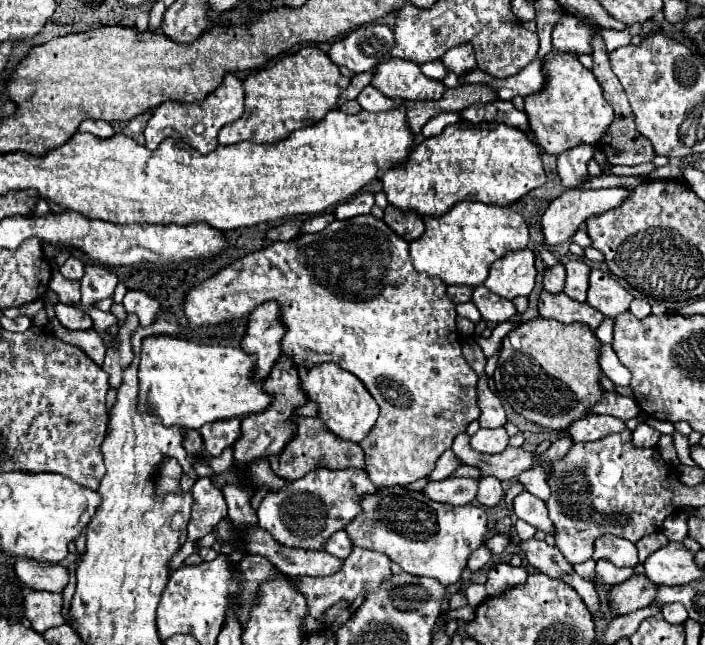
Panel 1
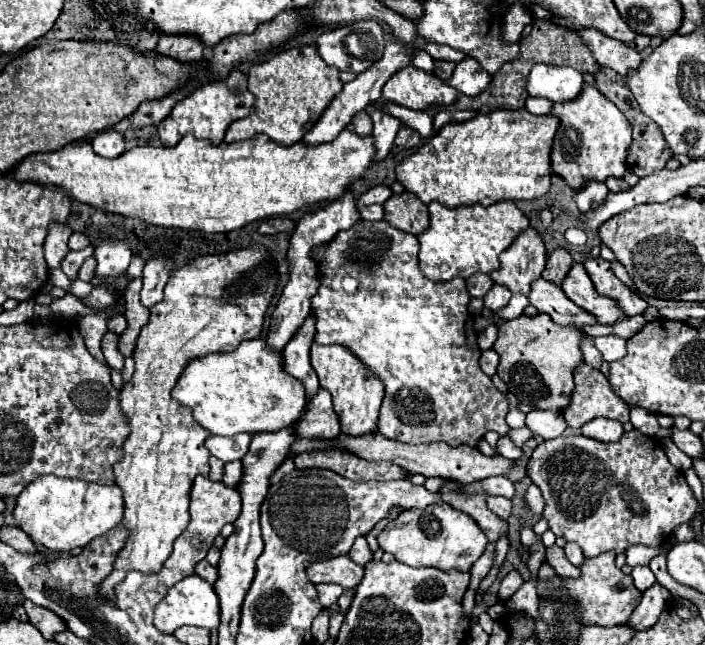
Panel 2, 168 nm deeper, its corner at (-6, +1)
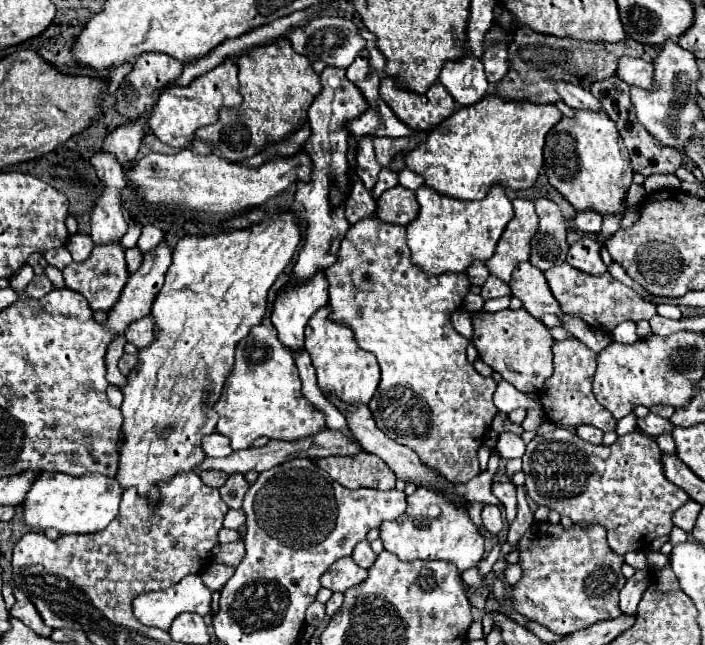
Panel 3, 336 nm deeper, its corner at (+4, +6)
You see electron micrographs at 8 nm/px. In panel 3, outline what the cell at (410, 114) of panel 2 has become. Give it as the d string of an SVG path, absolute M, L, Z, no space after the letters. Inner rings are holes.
M326 67L320 75L322 79L322 93L314 99L314 103L308 109L308 123L312 129L312 135L308 137L306 145L302 147L312 155L314 169L310 175L310 183L298 183L296 191L296 201L302 205L302 219L306 221L306 235L304 243L298 253L298 261L286 281L286 285L298 285L298 283L308 283L316 273L324 271L336 261L336 251L340 247L340 241L344 239L350 223L344 217L346 209L346 197L342 199L340 205L332 205L330 201L330 189L338 187L342 191L348 191L348 161L346 161L346 139L348 139L348 123L356 119L358 115L368 111L368 101L360 93L360 89L348 81L344 69L336 67Z

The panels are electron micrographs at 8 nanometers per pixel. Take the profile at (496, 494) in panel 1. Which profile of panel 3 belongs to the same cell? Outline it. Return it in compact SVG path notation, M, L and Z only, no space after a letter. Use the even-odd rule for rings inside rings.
M484 505L482 509L482 523L484 527L492 533L498 535L502 529L502 517L500 517L500 509L496 505Z

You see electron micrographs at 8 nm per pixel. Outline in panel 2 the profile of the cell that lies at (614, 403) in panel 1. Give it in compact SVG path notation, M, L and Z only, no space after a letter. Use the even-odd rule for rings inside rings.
M582 362L576 366L574 382L576 386L572 392L572 400L566 410L562 410L568 426L582 428L582 424L598 416L618 420L622 424L628 422L628 406L622 404L622 400L612 392L606 376L600 370Z

